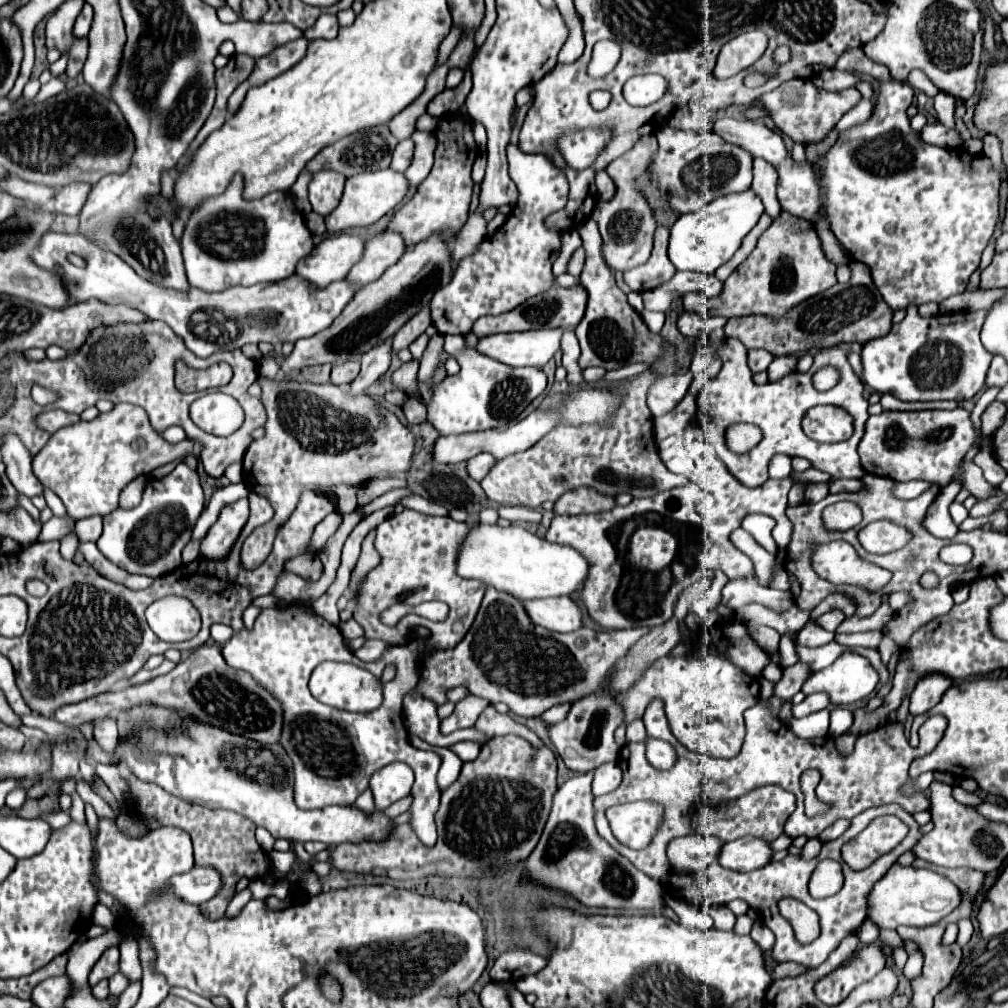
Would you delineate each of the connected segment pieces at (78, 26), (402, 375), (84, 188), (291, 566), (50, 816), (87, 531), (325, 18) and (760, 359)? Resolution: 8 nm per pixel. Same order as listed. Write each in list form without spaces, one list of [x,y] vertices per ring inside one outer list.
[[[84,4],[80,16],[76,18],[76,24],[74,24],[74,36],[76,38],[86,38],[88,32],[90,32],[90,26],[92,26],[92,6]]]
[[[412,360],[408,364],[402,364],[390,378],[390,382],[404,390],[406,394],[414,394],[418,390],[418,382],[416,382],[416,374],[418,374],[418,360]]]
[[[82,182],[62,186],[54,196],[54,212],[66,216],[78,216],[78,212],[86,202],[88,192],[90,192],[90,184],[82,184]]]
[[[304,554],[289,559],[285,563],[285,571],[297,574],[309,582],[315,582],[322,576],[323,565],[317,556]]]
[[[48,812],[40,820],[50,824],[52,828],[62,828],[62,826],[66,826],[70,822],[70,814],[68,812]]]
[[[88,516],[76,522],[76,534],[80,540],[96,542],[102,534],[102,516]]]
[[[320,14],[318,22],[314,22],[314,26],[310,26],[304,36],[308,40],[318,40],[318,38],[336,38],[338,34],[338,18],[334,14]]]
[[[754,348],[754,350],[748,350],[748,366],[752,372],[762,372],[768,368],[768,364],[772,362],[772,354],[762,350],[762,348]]]

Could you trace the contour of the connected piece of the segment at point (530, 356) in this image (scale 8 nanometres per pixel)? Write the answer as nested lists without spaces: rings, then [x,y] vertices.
[[[562,328],[550,330],[530,330],[512,334],[494,334],[490,338],[480,338],[478,350],[508,366],[534,366],[542,368],[560,350]]]

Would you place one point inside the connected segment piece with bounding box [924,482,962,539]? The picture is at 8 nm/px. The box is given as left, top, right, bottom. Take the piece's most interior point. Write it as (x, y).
(938, 521)

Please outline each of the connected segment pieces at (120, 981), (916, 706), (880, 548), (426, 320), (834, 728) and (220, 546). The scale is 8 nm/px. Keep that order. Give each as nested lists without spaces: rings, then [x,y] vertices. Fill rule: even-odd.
[[[114,974],[114,976],[110,976],[108,978],[108,982],[110,982],[110,994],[114,996],[120,996],[124,990],[126,990],[126,986],[128,986],[128,982],[126,982],[126,978],[124,976],[120,976],[120,974]]]
[[[930,674],[930,678],[922,678],[910,696],[910,714],[918,716],[934,708],[940,702],[944,690],[950,688],[950,684],[952,680],[942,674]]]
[[[878,520],[864,526],[858,532],[858,540],[866,552],[886,554],[906,546],[906,540],[910,540],[910,532],[904,526],[898,526],[894,522]]]
[[[424,308],[422,312],[418,312],[410,322],[406,322],[406,326],[402,326],[402,330],[398,330],[398,334],[394,334],[392,340],[392,350],[398,352],[402,348],[408,348],[420,334],[424,334],[424,330],[432,324],[430,320],[430,310]]]
[[[836,706],[832,708],[832,714],[830,714],[830,736],[838,738],[842,734],[846,734],[852,726],[852,720],[854,720],[854,712],[848,710],[848,708],[842,708],[842,706]]]
[[[248,498],[226,504],[220,510],[218,520],[210,526],[206,538],[200,542],[200,558],[210,558],[214,562],[218,558],[226,558],[248,520],[248,514]]]

